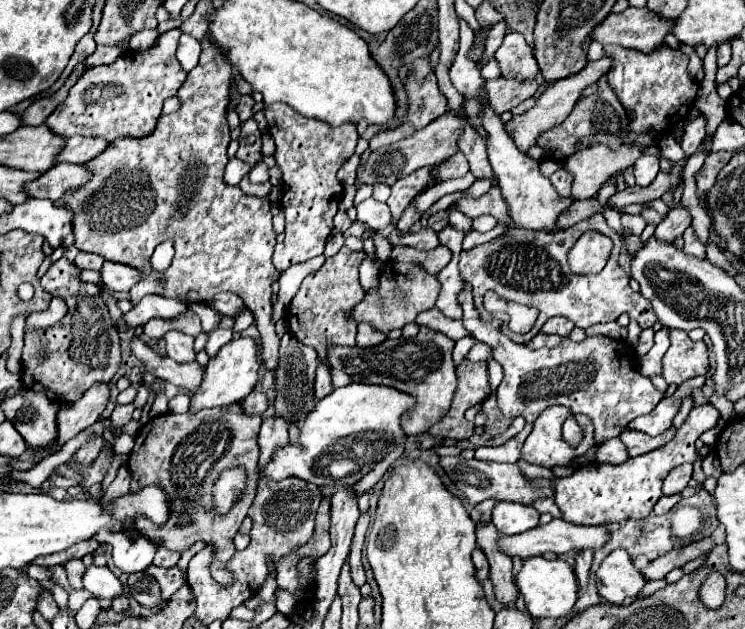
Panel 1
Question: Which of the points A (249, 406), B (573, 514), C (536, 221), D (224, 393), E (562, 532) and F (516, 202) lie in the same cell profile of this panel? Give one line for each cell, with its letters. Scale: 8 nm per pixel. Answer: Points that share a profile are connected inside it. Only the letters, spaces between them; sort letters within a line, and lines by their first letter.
A
B
C F
D
E

